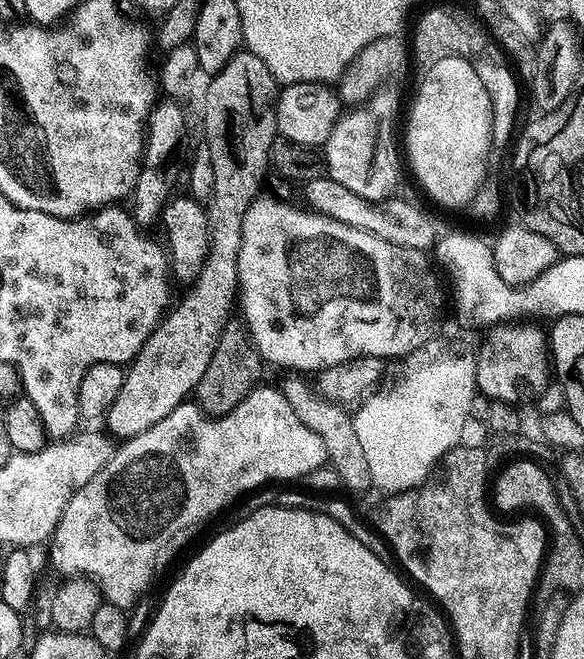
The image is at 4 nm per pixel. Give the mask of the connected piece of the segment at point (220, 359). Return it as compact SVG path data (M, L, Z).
M229 319L227 326L222 330L218 346L214 346L210 366L206 366L206 374L202 374L194 390L196 407L208 418L226 415L261 383L260 375L263 374L264 368L266 369L265 361L252 343L248 329L239 319Z

